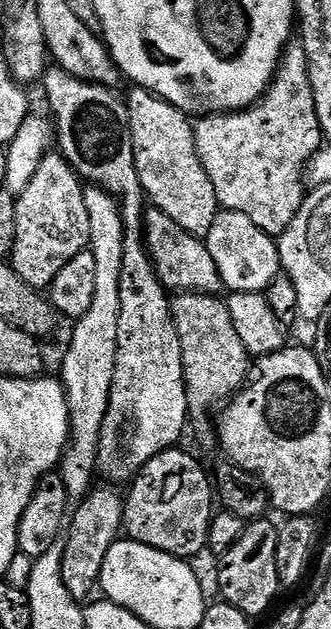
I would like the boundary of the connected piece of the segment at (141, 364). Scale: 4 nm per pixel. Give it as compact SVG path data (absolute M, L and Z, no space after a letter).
M50 67L45 70L43 86L45 85L45 97L49 100L49 105L53 108L51 112L52 120L55 122L55 135L59 140L59 152L78 177L84 179L90 186L105 189L112 197L116 197L121 206L121 218L125 224L125 238L123 239L123 271L119 274L119 339L117 340L117 350L115 351L115 379L111 383L111 395L109 396L109 406L107 415L103 419L101 428L101 438L97 444L97 473L105 476L106 482L117 487L125 487L132 482L134 477L138 477L147 467L155 455L163 451L180 446L181 436L185 433L185 425L190 424L189 408L187 407L187 387L185 386L185 376L183 375L183 351L179 347L179 331L175 331L175 319L173 318L173 307L170 294L167 292L164 283L159 279L159 275L153 266L153 259L149 256L149 246L145 244L145 214L147 212L147 198L145 190L141 188L141 180L135 171L135 151L133 150L133 136L129 126L129 106L124 96L117 94L115 88L108 84L97 84L96 81L86 81L80 77L74 77L67 70L60 67Z

